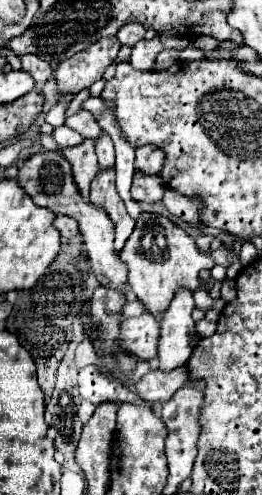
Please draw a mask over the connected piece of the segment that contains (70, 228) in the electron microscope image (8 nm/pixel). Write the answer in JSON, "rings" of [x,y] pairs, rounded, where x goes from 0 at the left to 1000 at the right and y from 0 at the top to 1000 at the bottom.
{"rings":[[[218,434],[218,438],[210,438],[210,459],[225,463],[225,471],[233,471],[240,483],[271,483],[271,479],[302,475],[294,446],[271,442],[271,438],[256,438],[256,434]]]}

